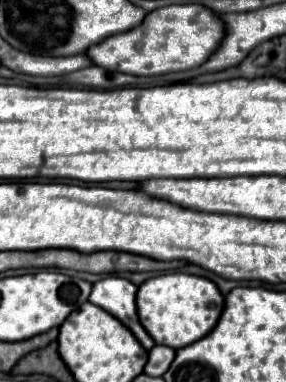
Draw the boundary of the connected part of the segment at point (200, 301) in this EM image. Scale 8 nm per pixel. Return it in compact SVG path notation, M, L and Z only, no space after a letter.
M181 272L149 278L139 286L137 292L137 310L141 324L157 344L165 344L175 350L207 336L215 328L223 306L225 298L215 282L203 276Z

